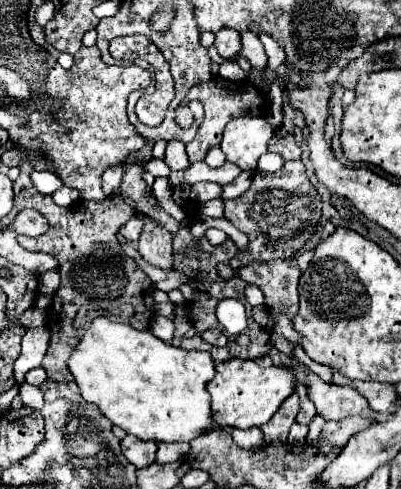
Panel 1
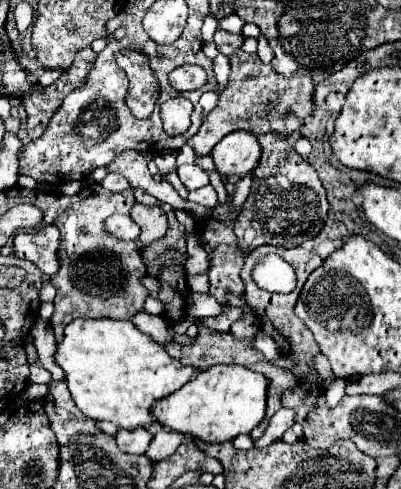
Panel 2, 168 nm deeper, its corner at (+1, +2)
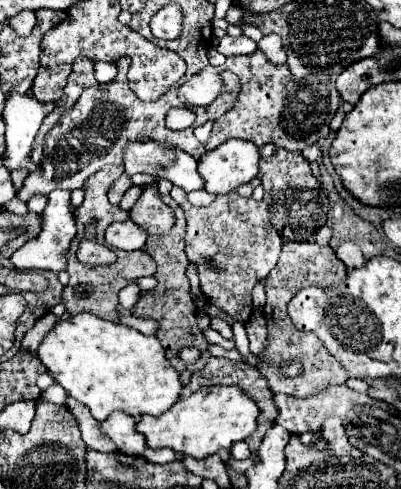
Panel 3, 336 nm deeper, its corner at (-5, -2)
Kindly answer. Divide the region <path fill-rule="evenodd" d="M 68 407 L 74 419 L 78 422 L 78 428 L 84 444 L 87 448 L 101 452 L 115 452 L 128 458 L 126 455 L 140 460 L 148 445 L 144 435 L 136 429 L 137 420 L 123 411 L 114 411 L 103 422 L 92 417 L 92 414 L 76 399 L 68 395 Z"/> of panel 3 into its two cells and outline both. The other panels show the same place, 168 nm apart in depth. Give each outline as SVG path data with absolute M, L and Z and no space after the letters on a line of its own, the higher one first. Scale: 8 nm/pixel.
M68 395L68 407L70 407L70 412L78 422L82 440L87 448L94 451L117 453L115 443L102 432L101 422L92 417L92 414L83 403L79 403Z
M114 411L108 419L101 422L102 432L115 443L118 455L128 458L126 455L136 457L140 460L148 445L145 443L144 435L139 434L136 429L137 420L123 411Z

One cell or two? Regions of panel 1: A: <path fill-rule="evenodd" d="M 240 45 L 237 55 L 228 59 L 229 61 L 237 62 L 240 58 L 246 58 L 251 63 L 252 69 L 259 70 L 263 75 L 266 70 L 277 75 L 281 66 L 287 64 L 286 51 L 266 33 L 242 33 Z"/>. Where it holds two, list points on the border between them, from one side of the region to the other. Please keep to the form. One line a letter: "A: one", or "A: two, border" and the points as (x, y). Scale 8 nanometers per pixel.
A: two, border (258, 34), (258, 40), (264, 48), (267, 58), (266, 69)

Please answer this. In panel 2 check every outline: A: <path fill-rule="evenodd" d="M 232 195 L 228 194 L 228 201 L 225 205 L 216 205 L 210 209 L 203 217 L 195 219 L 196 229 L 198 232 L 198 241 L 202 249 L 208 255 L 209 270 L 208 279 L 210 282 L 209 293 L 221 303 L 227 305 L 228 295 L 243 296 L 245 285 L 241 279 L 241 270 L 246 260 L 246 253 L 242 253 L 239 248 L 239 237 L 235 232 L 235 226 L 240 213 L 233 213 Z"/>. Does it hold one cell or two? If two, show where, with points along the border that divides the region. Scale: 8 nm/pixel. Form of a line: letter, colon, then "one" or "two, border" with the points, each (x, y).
A: one

